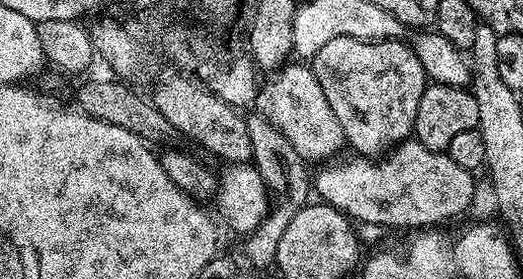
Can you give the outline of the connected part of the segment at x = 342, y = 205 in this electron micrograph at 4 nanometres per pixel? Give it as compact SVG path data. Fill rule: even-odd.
M416 140L397 143L392 150L376 160L365 156L349 156L346 162L334 161L320 167L318 174L311 178L311 186L322 203L333 206L340 214L354 223L379 225L384 228L398 226L401 230L412 231L414 228L433 228L436 222L445 222L448 218L457 218L466 213L472 202L474 175L470 171L459 168L455 160L451 160L448 152L428 150Z

